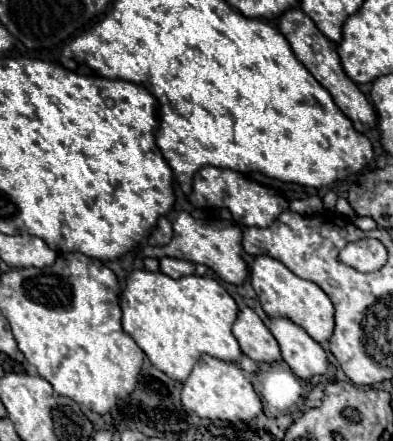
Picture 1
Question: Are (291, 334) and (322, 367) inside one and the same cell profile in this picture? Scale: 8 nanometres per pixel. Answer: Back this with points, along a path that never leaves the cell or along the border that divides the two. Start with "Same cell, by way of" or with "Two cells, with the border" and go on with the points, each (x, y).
Same cell, by way of (309, 345)

